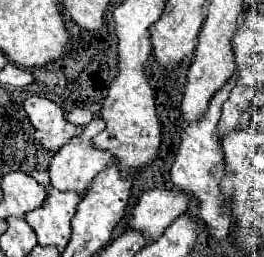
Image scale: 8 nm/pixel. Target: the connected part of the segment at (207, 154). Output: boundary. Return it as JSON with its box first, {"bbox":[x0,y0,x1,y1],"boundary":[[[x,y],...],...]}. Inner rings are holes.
{"bbox":[170,75,236,241],"boundary":[[[232,75],[226,81],[226,85],[214,93],[204,117],[190,123],[184,129],[176,161],[170,169],[174,187],[182,189],[186,195],[190,195],[198,201],[198,213],[196,215],[210,227],[210,233],[216,241],[224,241],[228,237],[228,227],[230,227],[228,209],[224,209],[224,193],[220,193],[220,181],[224,177],[224,155],[222,155],[222,145],[216,137],[216,129],[218,129],[218,119],[220,119],[220,107],[228,99],[228,93],[232,91],[232,87],[236,83],[234,77],[236,75]]]}

